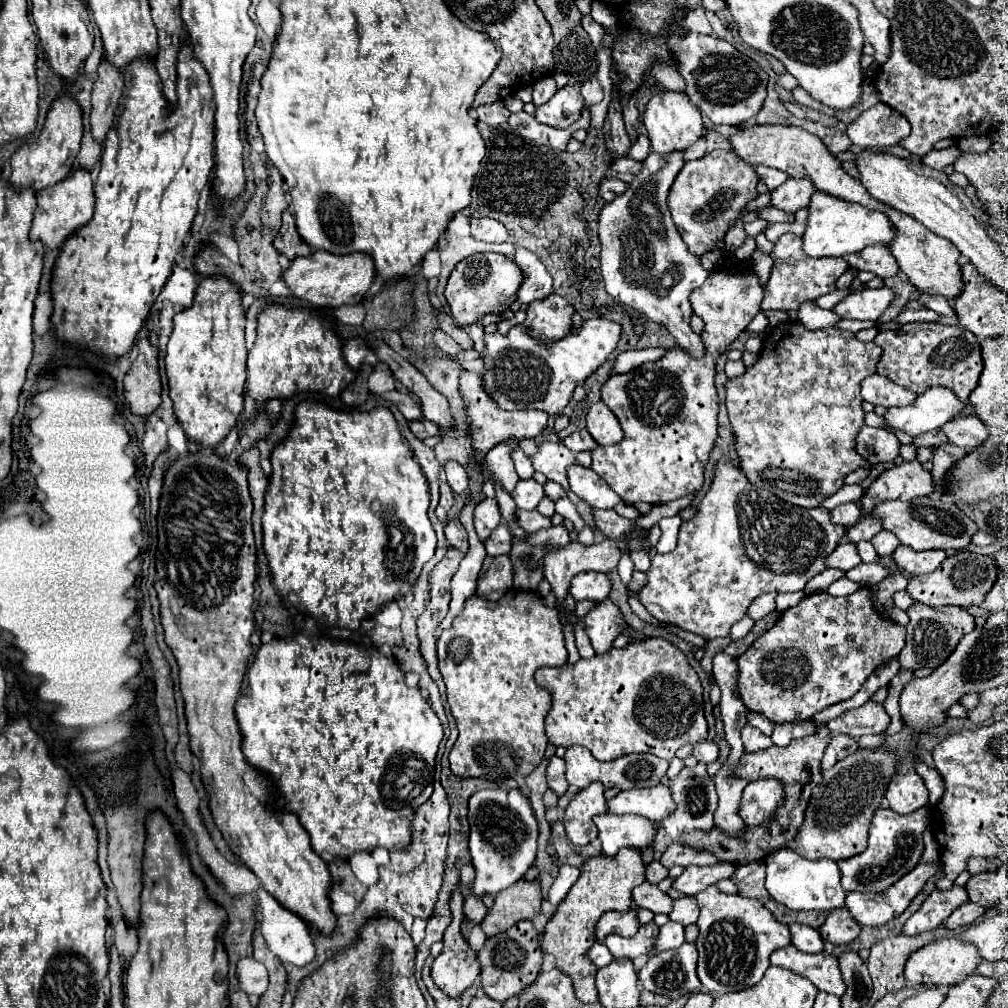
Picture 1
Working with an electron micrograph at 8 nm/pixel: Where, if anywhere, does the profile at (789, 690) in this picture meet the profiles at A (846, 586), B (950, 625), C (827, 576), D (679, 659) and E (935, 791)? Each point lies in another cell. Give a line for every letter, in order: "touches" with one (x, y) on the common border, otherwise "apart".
A: touches (842, 595)
B: touches (904, 641)
C: touches (816, 593)
D: apart
E: apart

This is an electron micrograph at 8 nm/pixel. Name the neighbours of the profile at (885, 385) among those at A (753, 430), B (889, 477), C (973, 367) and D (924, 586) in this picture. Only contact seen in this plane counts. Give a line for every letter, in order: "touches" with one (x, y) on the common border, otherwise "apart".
A: touches (861, 384)
B: apart
C: touches (896, 383)
D: apart

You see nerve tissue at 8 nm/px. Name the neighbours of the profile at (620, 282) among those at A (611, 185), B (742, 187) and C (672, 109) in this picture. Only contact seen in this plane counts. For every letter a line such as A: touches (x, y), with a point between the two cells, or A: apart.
A: touches (619, 195)
B: touches (673, 219)
C: touches (667, 154)

